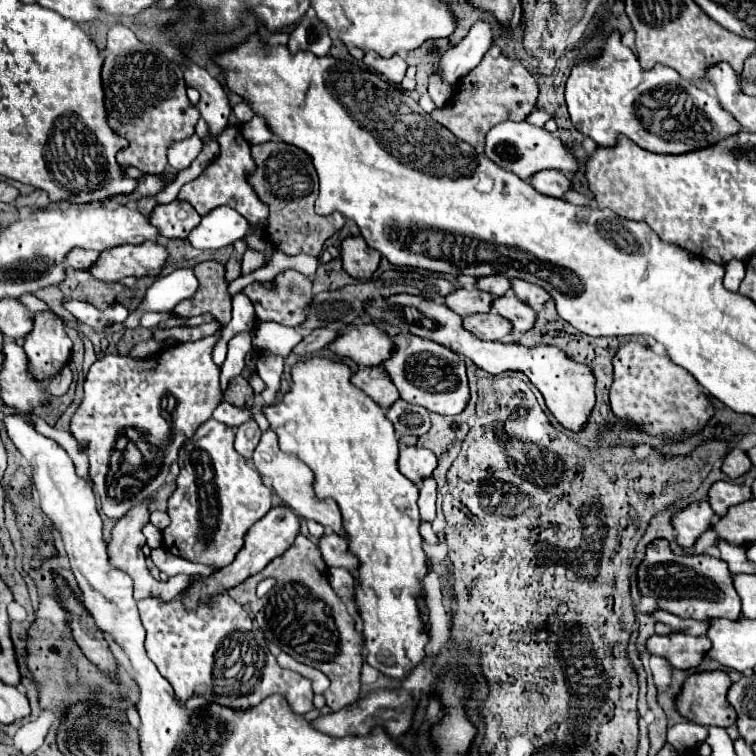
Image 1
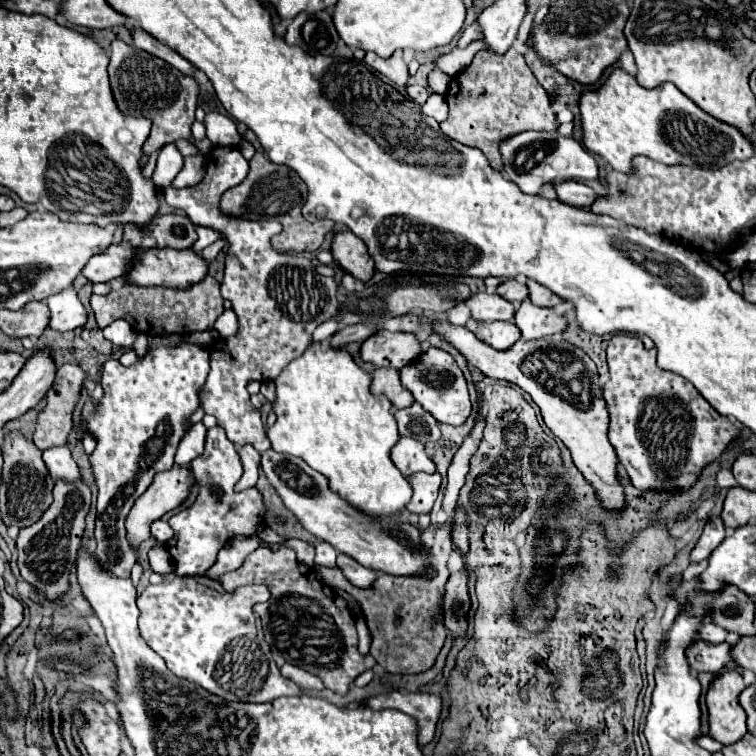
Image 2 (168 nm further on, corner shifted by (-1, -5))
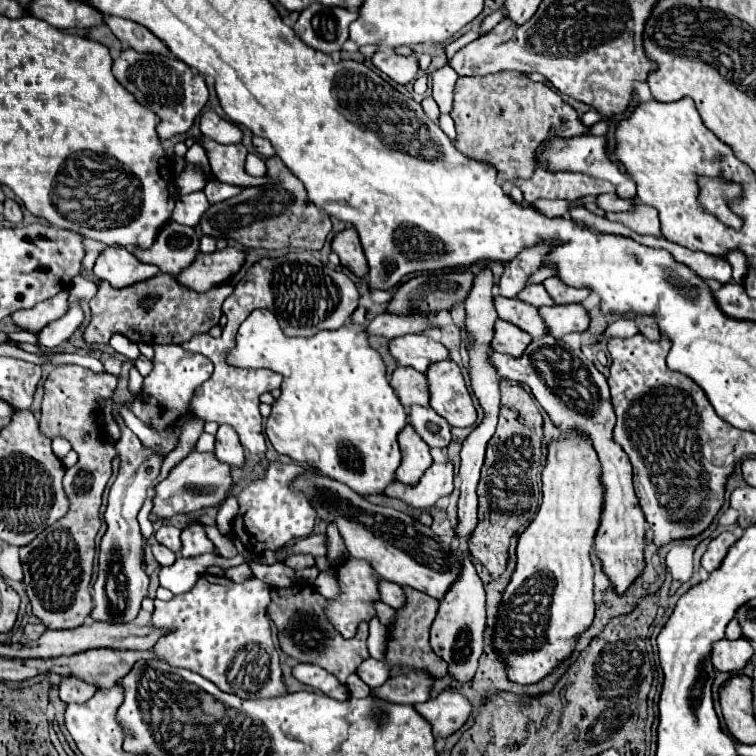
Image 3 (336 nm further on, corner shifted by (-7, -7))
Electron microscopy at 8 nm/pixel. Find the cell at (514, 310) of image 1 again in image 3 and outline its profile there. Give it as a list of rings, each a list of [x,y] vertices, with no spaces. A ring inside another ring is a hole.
[[[552,305],[552,307],[540,307],[540,317],[544,319],[544,325],[548,327],[548,333],[552,337],[564,337],[574,331],[586,331],[588,329],[588,313],[582,305]]]

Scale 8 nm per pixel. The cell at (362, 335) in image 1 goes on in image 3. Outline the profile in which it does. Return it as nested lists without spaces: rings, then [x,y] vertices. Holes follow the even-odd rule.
[[[408,333],[402,337],[394,337],[390,341],[390,355],[402,367],[414,367],[416,371],[426,371],[430,363],[448,359],[448,349],[426,335]]]

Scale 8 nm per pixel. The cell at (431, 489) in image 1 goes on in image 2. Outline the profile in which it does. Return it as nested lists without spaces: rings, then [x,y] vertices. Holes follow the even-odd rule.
[[[414,473],[408,483],[412,485],[412,499],[410,503],[406,505],[408,511],[420,515],[420,513],[430,513],[432,511],[432,505],[438,497],[438,491],[440,491],[440,483],[442,483],[442,477],[440,473]]]

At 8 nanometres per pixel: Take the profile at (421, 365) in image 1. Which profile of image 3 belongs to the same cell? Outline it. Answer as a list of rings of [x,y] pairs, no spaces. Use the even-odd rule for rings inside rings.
[[[452,361],[432,363],[426,371],[430,407],[438,411],[452,427],[470,427],[476,421],[476,409],[466,389],[460,367]]]

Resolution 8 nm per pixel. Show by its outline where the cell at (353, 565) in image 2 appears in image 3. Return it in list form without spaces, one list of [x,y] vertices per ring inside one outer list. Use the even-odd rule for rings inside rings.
[[[380,579],[378,581],[378,593],[380,593],[380,599],[390,605],[390,607],[402,607],[404,605],[404,591],[400,589],[400,585],[396,583],[390,583],[390,581],[384,581]]]

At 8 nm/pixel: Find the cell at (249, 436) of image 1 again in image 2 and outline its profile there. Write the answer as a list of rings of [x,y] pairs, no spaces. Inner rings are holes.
[[[244,445],[240,447],[240,459],[244,463],[244,475],[240,477],[238,485],[234,487],[236,491],[244,491],[248,487],[254,487],[258,481],[258,463],[260,463],[260,455],[252,445]]]

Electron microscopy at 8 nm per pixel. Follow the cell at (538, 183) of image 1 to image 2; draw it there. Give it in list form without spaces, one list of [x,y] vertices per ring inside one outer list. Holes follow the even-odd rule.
[[[576,181],[558,183],[556,195],[562,203],[574,205],[574,207],[590,207],[598,199],[598,195],[590,187],[582,185],[582,183],[576,183]]]

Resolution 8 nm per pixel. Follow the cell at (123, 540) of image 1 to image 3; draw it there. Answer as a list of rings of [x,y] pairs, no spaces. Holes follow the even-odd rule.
[[[192,451],[186,459],[182,459],[164,481],[156,485],[156,495],[152,499],[152,513],[158,517],[174,517],[178,513],[192,513],[202,507],[216,507],[220,501],[226,499],[226,493],[232,485],[230,467],[220,463],[214,453],[198,453]]]

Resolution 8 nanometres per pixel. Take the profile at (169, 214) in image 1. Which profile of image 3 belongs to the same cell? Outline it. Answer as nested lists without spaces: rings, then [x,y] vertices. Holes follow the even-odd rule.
[[[168,221],[154,239],[154,245],[150,249],[142,247],[128,247],[128,249],[140,261],[158,265],[160,271],[176,275],[194,261],[198,253],[198,243],[200,235],[196,235],[194,227]]]

